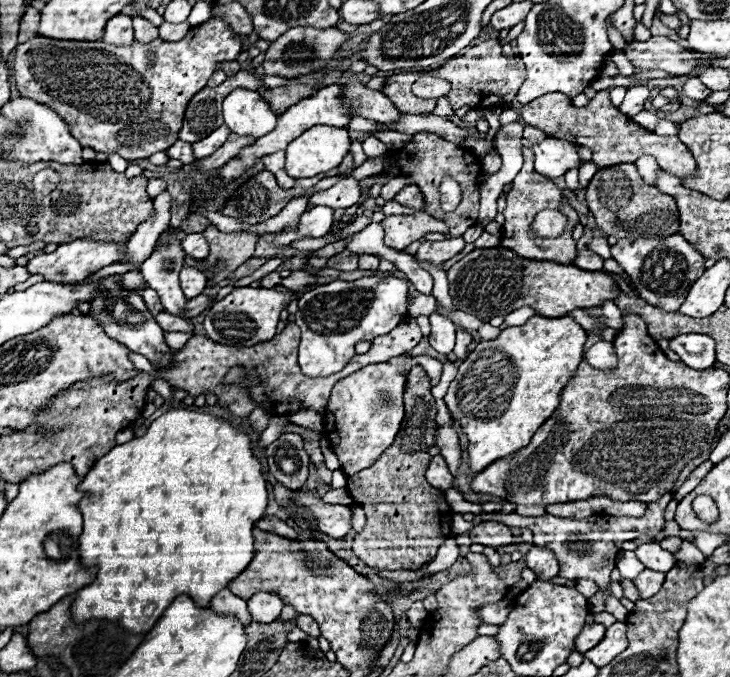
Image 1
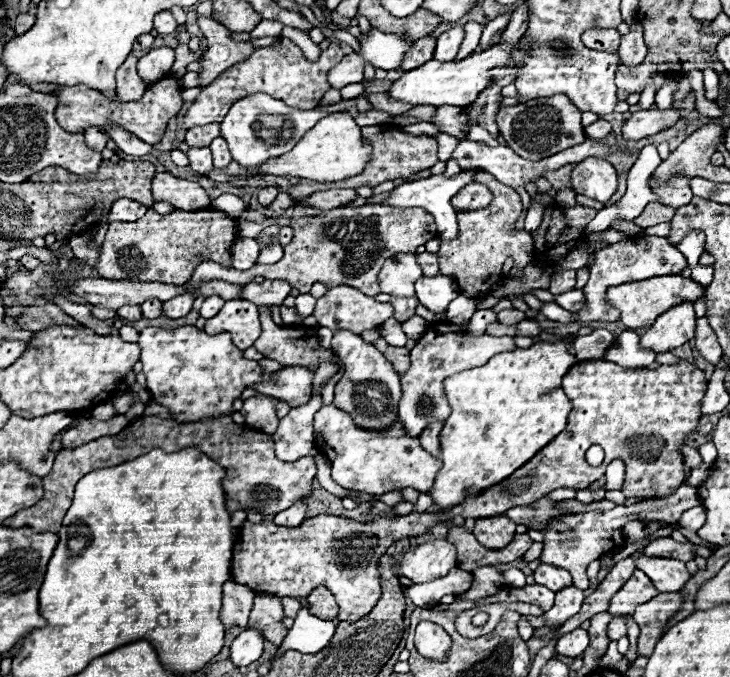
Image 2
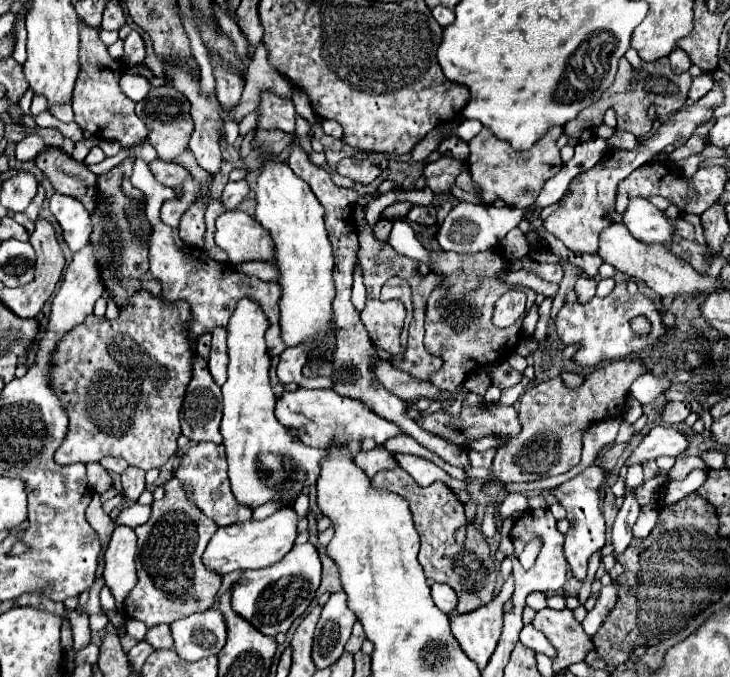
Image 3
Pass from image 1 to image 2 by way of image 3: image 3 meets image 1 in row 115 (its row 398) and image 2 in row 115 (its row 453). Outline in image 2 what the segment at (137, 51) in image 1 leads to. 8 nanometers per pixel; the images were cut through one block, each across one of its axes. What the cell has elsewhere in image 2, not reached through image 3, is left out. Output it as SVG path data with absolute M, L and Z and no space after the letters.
M164 76L156 82L152 82L144 96L132 102L120 102L118 96L114 96L112 100L108 96L104 96L102 92L96 92L92 88L86 88L84 84L80 86L56 86L54 96L58 98L58 108L56 108L56 120L60 122L60 126L68 132L84 132L86 128L96 126L98 130L106 132L108 126L122 126L126 128L130 134L138 136L140 140L148 142L148 144L156 144L162 140L166 124L170 118L174 118L180 108L182 108L182 86L178 78L172 76Z

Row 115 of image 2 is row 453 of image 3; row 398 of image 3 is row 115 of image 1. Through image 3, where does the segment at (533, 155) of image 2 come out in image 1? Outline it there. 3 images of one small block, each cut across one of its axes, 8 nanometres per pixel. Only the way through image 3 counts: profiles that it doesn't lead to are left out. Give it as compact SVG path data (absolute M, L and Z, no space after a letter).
M600 90L586 106L576 108L572 106L570 98L552 92L548 96L540 96L540 100L532 100L532 104L522 106L522 120L528 126L542 128L542 132L548 138L558 138L558 140L570 140L578 146L586 146L592 150L592 160L598 168L608 168L612 164L630 164L636 162L640 156L654 156L658 160L658 166L674 174L678 178L692 176L696 172L696 160L692 158L690 150L678 140L678 136L658 136L650 130L640 128L632 118L624 116L618 108L610 104L608 98L610 90Z

